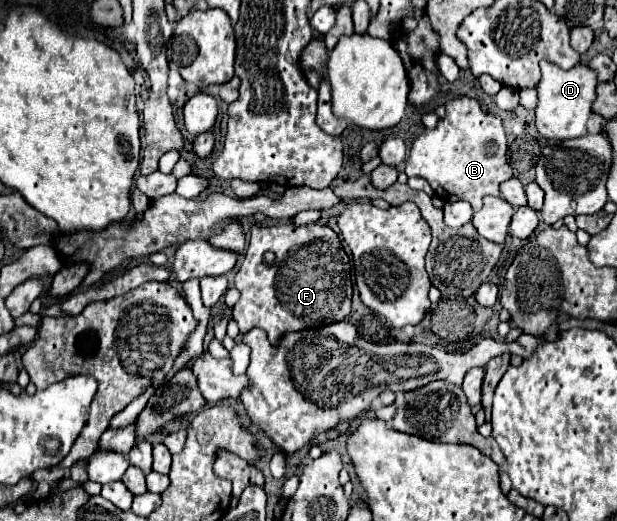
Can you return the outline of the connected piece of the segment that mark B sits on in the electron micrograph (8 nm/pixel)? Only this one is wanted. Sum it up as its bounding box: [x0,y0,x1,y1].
[404,96,512,212]

